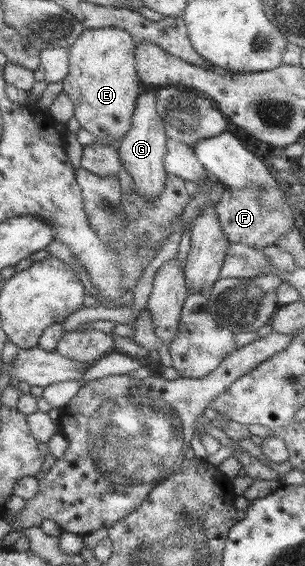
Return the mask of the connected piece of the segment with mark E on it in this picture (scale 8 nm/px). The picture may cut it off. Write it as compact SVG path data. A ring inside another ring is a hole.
M102 27L95 29L82 29L81 33L77 36L77 39L69 46L68 56L67 56L67 73L66 76L61 80L63 91L68 96L70 102L73 105L73 117L77 120L80 128L90 133L95 138L96 143L108 145L110 142L119 141L122 136L126 134L130 129L130 116L133 116L132 110L136 107L138 94L140 94L140 82L136 78L136 73L134 72L136 51L134 46L132 46L133 37L129 32L124 29L114 28L114 27Z

